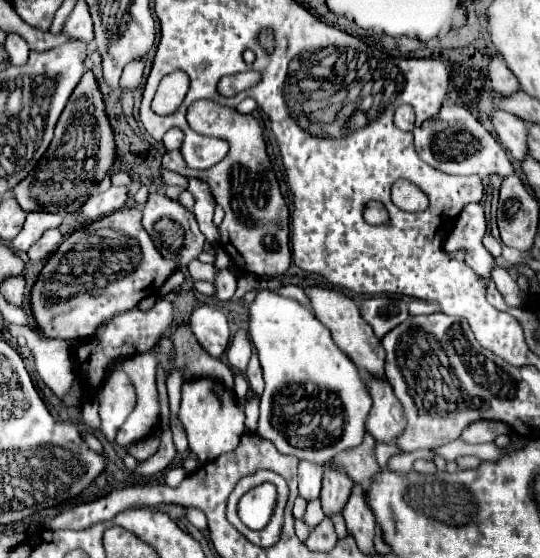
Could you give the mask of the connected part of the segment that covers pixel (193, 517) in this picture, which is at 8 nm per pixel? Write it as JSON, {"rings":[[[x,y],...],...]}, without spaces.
{"rings":[[[187,508],[187,520],[189,520],[195,528],[199,528],[199,530],[205,530],[205,528],[207,528],[207,518],[205,518],[205,514],[203,514],[201,510],[197,510],[197,508]]]}

